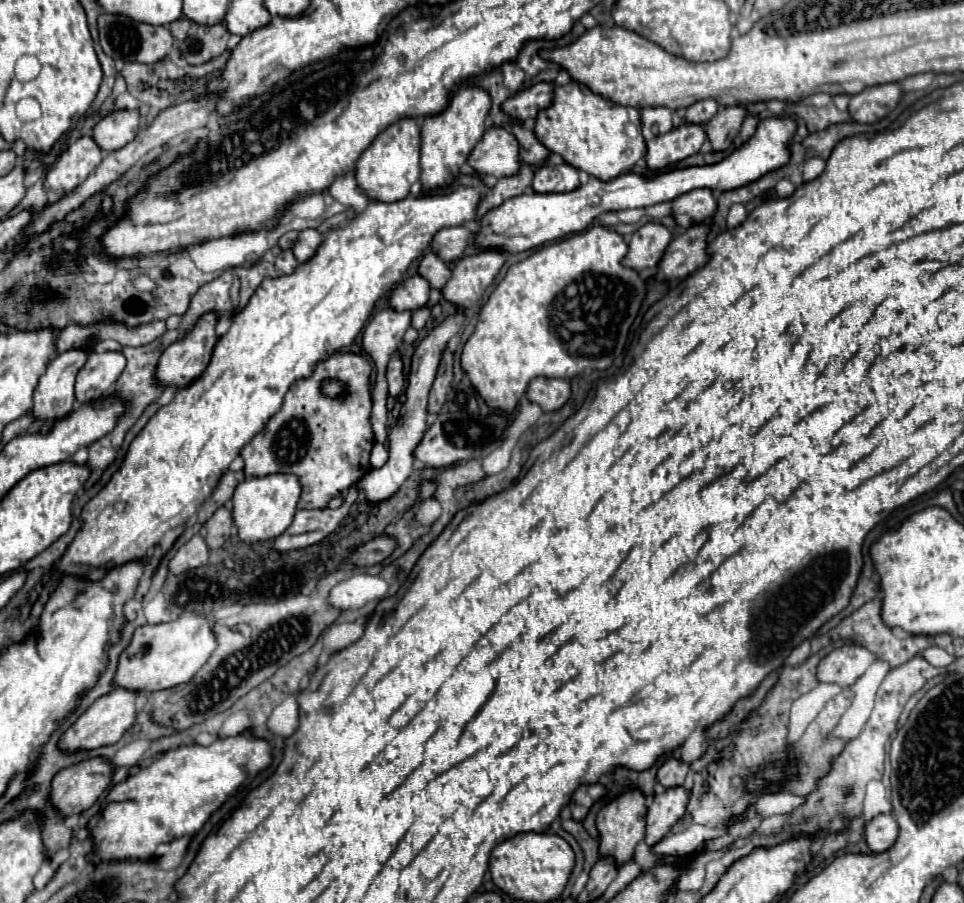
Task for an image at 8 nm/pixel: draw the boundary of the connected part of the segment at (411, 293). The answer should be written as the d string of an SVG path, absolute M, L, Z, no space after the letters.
M413 275L393 289L389 297L389 307L397 311L415 311L423 307L427 299L429 299L429 283L421 275Z

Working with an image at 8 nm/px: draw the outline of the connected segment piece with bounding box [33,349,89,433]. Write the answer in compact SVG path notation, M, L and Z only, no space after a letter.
M83 349L61 353L41 375L33 397L33 417L41 419L39 433L49 433L53 421L67 417L73 411L75 375L83 367L87 355L89 351Z

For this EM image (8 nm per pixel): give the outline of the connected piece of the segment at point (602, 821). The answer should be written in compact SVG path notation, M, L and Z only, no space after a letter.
M627 789L621 797L611 801L607 807L601 809L597 815L597 831L599 831L599 855L601 857L613 857L617 861L617 867L625 865L637 847L637 843L645 837L645 795L639 789Z

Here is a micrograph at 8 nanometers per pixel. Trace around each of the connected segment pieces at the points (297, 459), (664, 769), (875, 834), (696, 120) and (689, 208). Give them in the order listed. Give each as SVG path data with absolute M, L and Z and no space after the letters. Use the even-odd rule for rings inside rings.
M333 353L329 359L321 361L313 375L307 379L295 381L283 401L281 411L269 419L265 429L253 437L243 449L241 457L245 461L243 473L245 477L265 477L269 473L291 473L297 475L301 481L301 501L297 509L323 509L327 503L341 495L341 491L349 489L369 471L369 453L373 447L373 431L371 431L371 391L369 391L369 373L371 365L355 353ZM325 379L339 379L343 381L351 395L345 399L331 399L321 393L321 383Z
M667 759L657 771L657 781L667 789L679 787L683 785L687 773L689 773L689 765L681 763L679 759Z
M877 815L865 825L865 841L873 853L883 853L897 841L899 825L893 815Z
M703 99L703 101L697 101L695 105L691 105L685 113L685 119L687 123L693 123L693 125L705 125L715 113L717 113L717 103L713 99Z
M693 189L673 201L673 217L681 229L709 221L717 211L717 199L711 189Z

